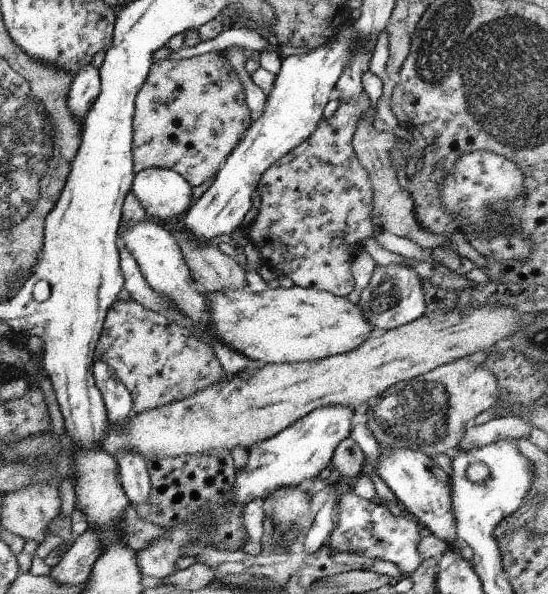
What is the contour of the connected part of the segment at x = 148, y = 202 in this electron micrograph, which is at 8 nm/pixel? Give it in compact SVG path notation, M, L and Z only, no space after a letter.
M147 168L135 173L131 193L151 219L179 220L190 207L190 185L167 168Z

